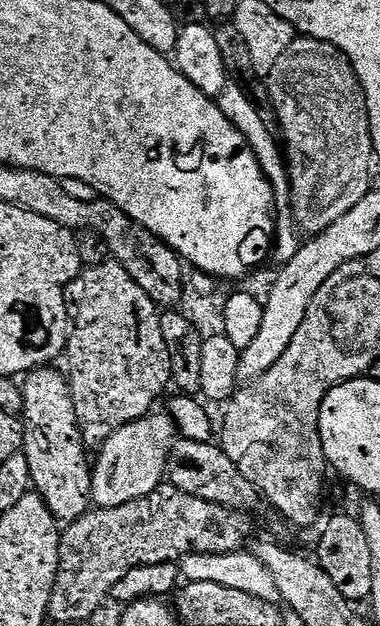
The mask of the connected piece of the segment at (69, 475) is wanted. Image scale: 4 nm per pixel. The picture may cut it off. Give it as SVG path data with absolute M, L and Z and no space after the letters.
M50 365L40 366L22 379L23 445L21 453L25 456L25 460L29 460L34 493L39 494L41 500L45 500L56 523L70 524L92 509L92 463L89 461L89 447L83 443L83 437L79 431L66 377L60 371L58 374L51 369L55 368Z

